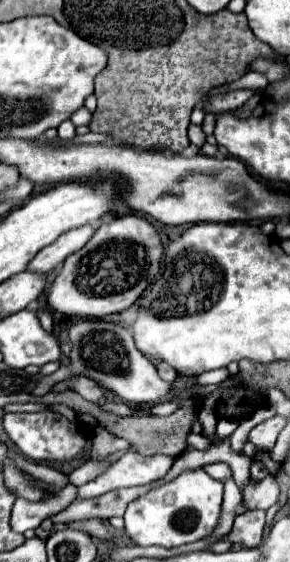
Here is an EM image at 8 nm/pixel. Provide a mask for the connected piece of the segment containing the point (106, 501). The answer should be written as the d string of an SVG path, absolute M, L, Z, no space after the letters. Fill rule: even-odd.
M154 482L148 486L136 486L131 488L122 488L119 490L106 492L96 498L88 500L76 500L72 502L66 510L60 514L50 517L53 524L68 524L72 520L88 520L88 518L111 519L112 517L123 517L128 502L146 494L150 488L160 486L162 482ZM124 494L124 496L122 496Z

